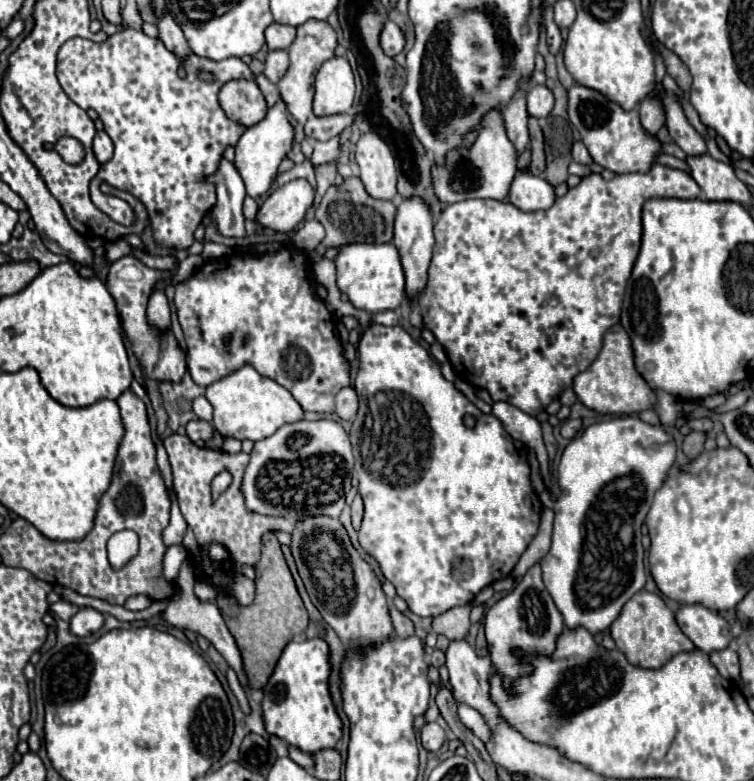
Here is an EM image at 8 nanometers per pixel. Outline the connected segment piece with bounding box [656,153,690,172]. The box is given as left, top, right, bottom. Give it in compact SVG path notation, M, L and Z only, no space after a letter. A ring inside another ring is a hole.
M658 153L658 155L656 155L656 163L668 165L668 167L680 167L680 169L690 172L688 165L686 165L684 161L680 161L680 159L676 159L676 157L670 157L670 155L664 155L664 153Z

